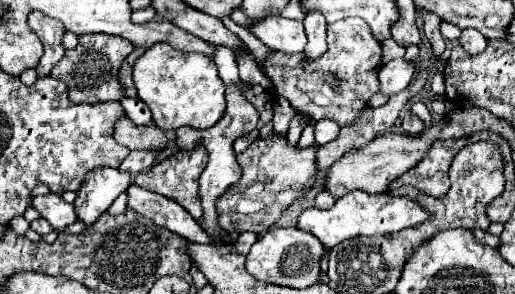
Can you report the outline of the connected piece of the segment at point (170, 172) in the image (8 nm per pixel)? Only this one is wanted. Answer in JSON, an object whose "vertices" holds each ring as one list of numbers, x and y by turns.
{"vertices":[[196,148,190,152,176,152,168,160,162,160,160,164,152,166,148,172,142,172,140,176,136,176,136,184,146,190,152,190,152,192,158,192,158,194,164,194,164,196,176,200,198,220,202,216,200,196,198,196,198,178,202,174,206,162,208,162,208,156,206,156,204,148]]}

